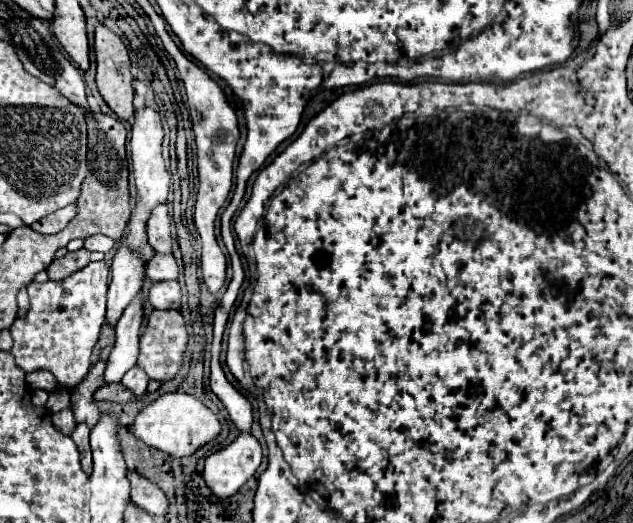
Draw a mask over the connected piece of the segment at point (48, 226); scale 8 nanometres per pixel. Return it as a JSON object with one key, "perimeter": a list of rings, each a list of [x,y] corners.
{"perimeter":[[[68,205],[68,207],[56,211],[56,213],[48,215],[48,217],[44,217],[44,219],[36,221],[36,223],[32,225],[32,229],[38,231],[38,233],[58,233],[58,231],[62,231],[74,217],[76,217],[76,205]]]}

